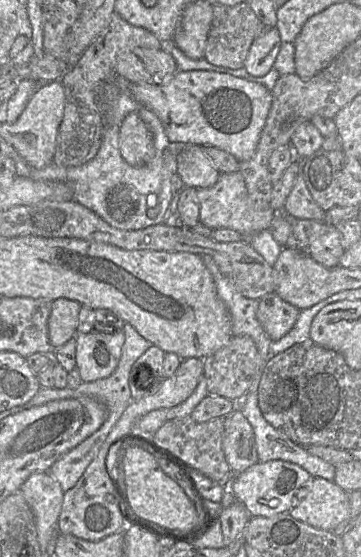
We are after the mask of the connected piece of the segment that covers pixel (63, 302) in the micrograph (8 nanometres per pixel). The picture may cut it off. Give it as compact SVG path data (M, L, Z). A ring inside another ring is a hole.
M66 298L52 301L47 327L49 342L54 349L75 336L81 306L79 302Z

